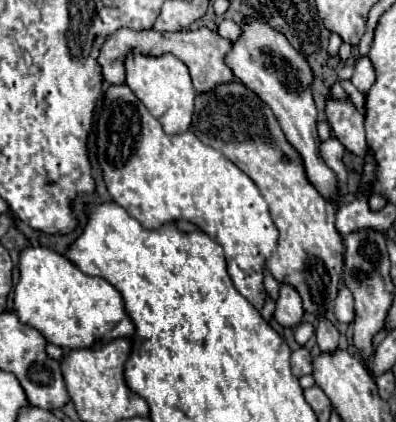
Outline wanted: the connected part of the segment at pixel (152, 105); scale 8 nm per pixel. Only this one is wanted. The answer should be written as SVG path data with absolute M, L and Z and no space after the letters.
M131 54L125 60L125 68L127 68L125 84L147 106L147 110L161 122L165 134L175 136L175 134L187 132L195 112L195 90L193 90L193 82L187 66L171 54L163 54L157 58Z

